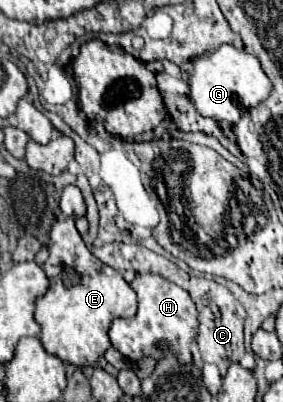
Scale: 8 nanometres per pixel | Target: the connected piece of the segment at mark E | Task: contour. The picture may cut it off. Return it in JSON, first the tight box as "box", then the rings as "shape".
{"box":[35,218,137,366],"shape":[[[73,218],[55,220],[51,228],[49,260],[43,270],[49,278],[47,292],[37,298],[35,320],[41,324],[41,342],[47,352],[75,366],[93,364],[109,346],[107,326],[111,318],[131,318],[137,310],[137,296],[125,278],[95,258],[75,228]]]}

